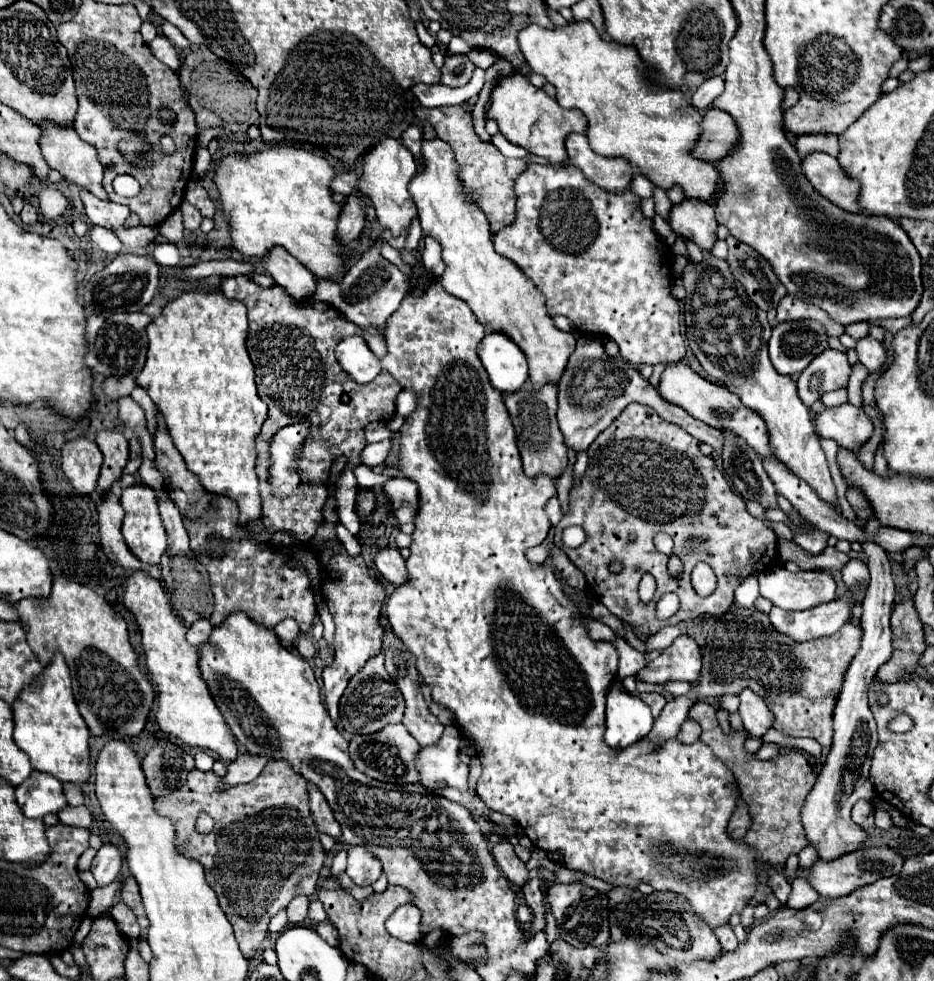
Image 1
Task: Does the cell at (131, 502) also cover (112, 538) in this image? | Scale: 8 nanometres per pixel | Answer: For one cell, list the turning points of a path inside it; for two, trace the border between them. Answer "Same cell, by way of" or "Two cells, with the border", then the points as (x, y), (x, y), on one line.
Two cells, with the border (119, 499), (124, 512), (121, 528), (123, 540), (126, 542), (127, 548), (132, 552), (132, 555), (137, 557), (143, 564)

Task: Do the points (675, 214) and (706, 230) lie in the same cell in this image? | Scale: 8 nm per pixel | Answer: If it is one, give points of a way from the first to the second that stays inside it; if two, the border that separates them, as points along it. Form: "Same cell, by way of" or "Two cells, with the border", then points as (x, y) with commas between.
Same cell, by way of (690, 224)

